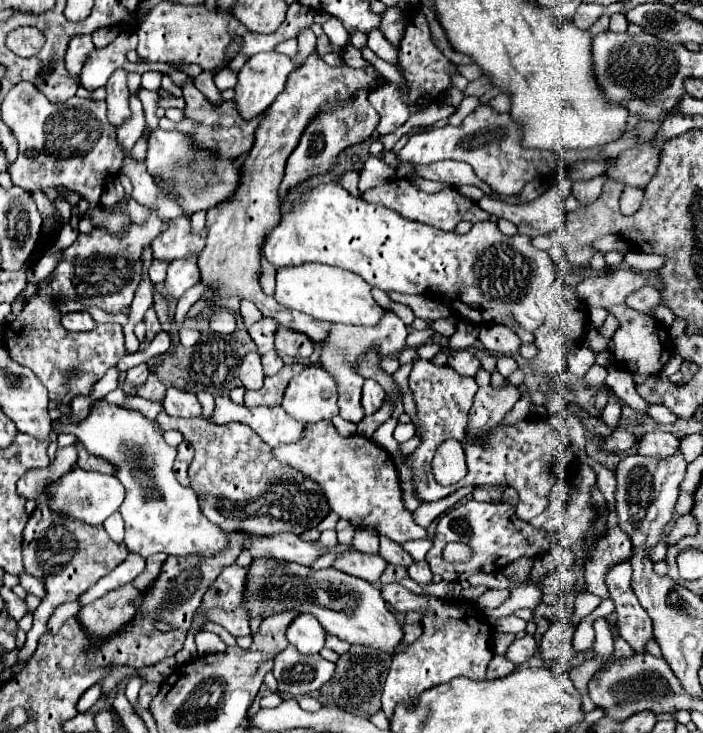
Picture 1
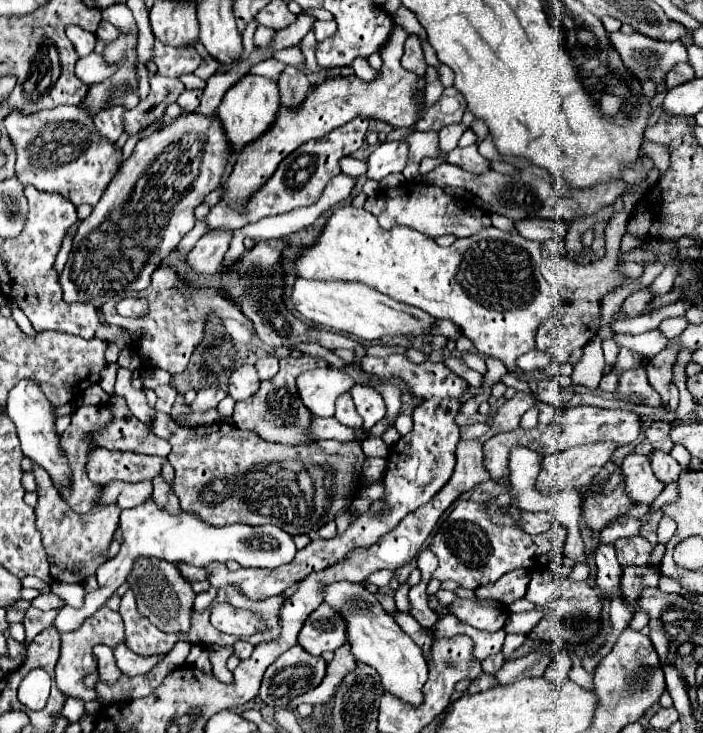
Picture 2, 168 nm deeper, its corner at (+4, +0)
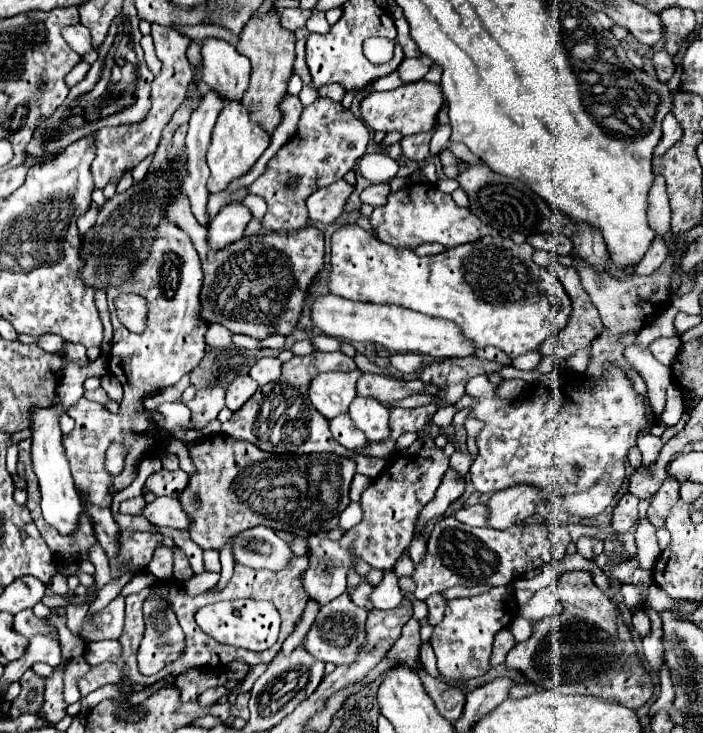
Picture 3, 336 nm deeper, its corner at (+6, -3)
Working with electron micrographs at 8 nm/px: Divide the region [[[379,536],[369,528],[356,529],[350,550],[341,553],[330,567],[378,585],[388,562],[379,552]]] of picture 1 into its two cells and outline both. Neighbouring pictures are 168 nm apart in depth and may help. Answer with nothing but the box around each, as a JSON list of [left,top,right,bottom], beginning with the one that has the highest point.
[[351,528,379,554],[330,547,388,585]]

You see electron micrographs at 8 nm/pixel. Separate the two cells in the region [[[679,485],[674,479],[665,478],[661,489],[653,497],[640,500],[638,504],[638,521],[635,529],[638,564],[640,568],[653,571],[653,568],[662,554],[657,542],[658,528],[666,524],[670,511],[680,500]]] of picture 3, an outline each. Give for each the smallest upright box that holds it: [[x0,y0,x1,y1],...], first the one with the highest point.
[[647,478,680,528],[635,499,662,571]]

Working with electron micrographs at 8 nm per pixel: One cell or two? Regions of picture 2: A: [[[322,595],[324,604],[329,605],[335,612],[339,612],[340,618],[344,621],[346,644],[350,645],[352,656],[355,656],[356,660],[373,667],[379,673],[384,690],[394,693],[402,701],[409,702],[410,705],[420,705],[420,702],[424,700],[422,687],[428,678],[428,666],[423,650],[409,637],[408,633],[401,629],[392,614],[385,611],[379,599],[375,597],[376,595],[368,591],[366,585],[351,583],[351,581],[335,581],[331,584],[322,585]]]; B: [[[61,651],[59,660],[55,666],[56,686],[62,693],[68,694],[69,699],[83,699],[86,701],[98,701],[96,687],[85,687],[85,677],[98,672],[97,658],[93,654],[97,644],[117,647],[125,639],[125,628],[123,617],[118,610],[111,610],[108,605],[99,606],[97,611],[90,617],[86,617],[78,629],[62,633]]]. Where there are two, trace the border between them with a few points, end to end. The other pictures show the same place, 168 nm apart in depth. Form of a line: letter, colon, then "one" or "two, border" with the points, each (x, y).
A: one
B: one

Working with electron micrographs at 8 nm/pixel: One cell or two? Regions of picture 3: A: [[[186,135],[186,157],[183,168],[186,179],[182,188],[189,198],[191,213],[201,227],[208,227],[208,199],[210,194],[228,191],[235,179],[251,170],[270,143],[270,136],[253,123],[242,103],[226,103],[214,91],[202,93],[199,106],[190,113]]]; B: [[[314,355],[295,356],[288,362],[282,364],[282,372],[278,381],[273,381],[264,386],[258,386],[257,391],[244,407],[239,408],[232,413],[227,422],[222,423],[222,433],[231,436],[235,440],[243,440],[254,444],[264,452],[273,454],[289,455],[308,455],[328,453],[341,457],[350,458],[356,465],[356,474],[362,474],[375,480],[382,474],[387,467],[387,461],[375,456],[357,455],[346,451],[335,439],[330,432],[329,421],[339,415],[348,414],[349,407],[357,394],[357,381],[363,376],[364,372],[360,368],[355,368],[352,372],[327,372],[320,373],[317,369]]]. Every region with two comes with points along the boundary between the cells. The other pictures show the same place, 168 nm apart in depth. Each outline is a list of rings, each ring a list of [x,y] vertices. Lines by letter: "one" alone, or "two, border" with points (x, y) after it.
A: two, border (226, 103), (213, 124), (205, 153), (209, 171), (205, 186), (210, 193)
B: two, border (320, 373), (308, 385), (307, 393), (312, 405), (328, 421)

